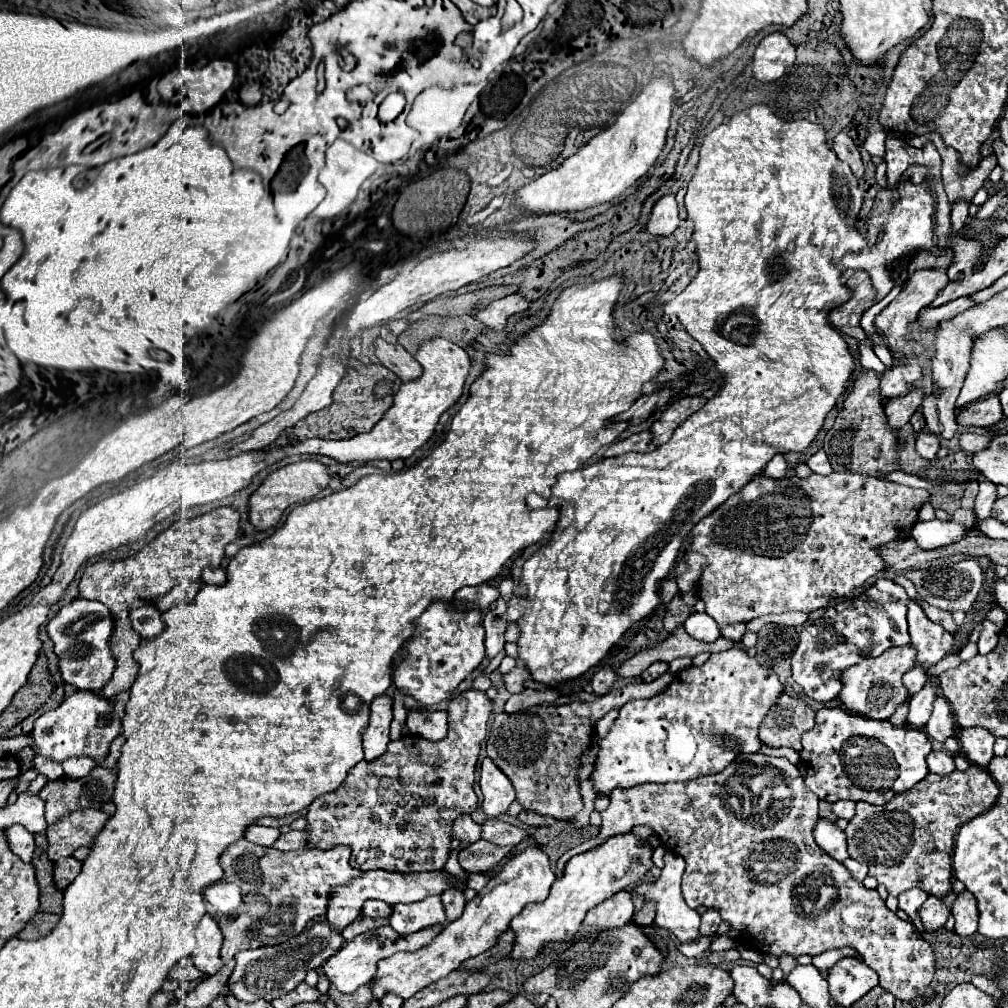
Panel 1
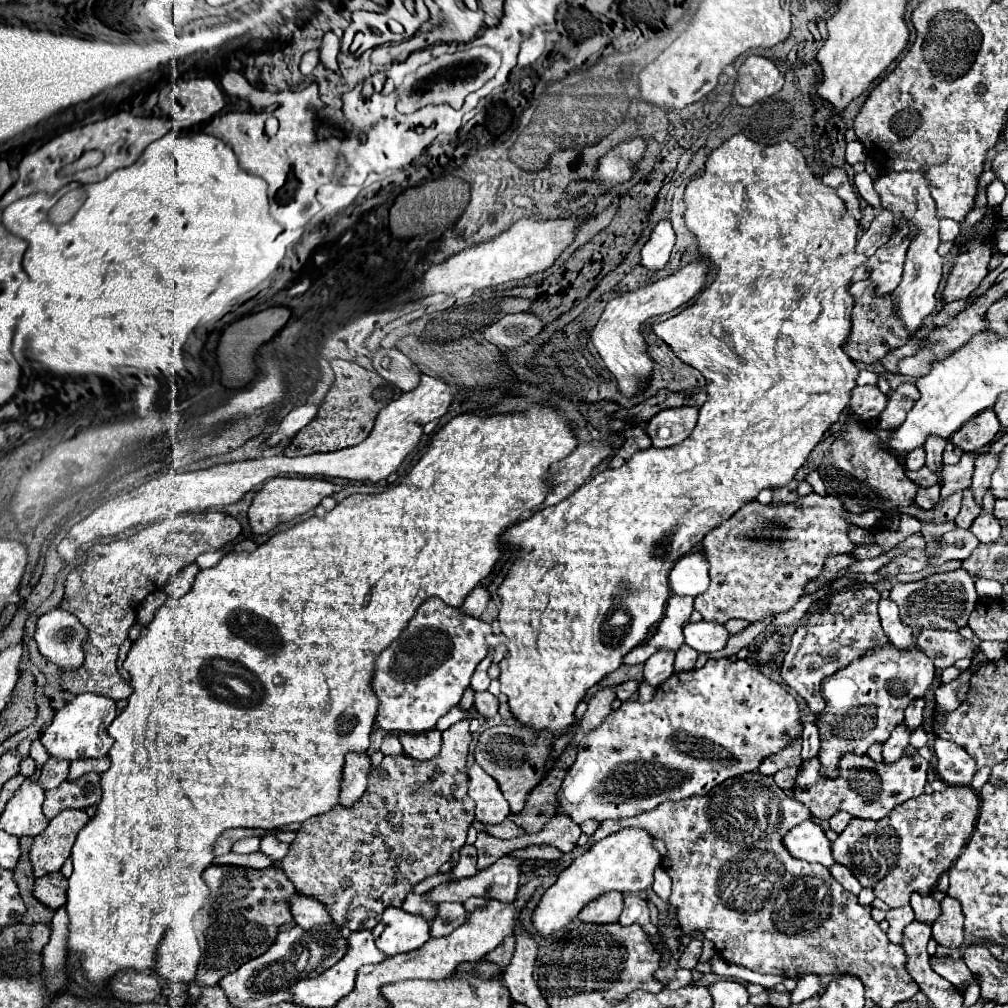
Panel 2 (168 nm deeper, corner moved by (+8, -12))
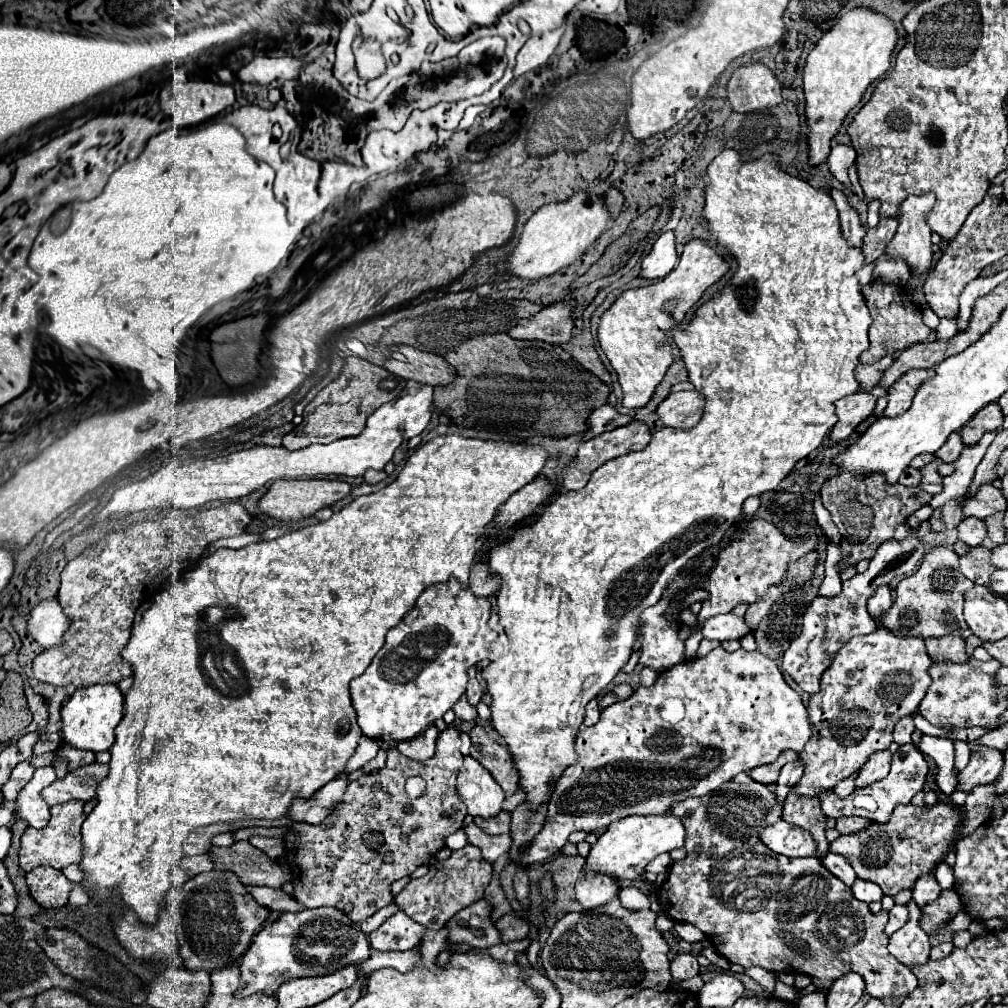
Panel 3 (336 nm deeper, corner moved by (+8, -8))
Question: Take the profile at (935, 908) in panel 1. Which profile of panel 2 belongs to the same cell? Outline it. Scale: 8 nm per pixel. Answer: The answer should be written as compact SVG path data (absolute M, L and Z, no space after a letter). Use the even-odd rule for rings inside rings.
M911 894L911 908L915 912L915 920L921 922L933 922L939 916L939 902L929 894L929 896L921 896L921 894Z

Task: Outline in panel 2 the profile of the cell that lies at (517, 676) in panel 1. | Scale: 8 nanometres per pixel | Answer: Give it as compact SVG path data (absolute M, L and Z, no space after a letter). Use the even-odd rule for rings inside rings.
M479 692L475 694L475 702L473 702L475 710L481 714L481 716L495 716L497 714L497 706L499 706L499 700L491 694L491 692Z

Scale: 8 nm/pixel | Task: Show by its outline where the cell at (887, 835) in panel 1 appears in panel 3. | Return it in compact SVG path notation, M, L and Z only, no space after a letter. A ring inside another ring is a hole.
M937 802L923 808L905 804L897 806L891 820L885 824L871 822L861 832L841 834L829 844L829 850L843 854L853 866L857 878L875 882L881 886L883 894L895 896L897 892L911 888L919 876L935 872L939 862L945 860L947 852L955 844L961 822L963 808L957 808L951 802Z

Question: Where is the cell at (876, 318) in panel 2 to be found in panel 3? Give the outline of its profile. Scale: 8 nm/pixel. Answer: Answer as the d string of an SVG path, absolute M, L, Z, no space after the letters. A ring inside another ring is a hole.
M873 280L861 288L869 314L873 318L873 324L869 328L869 348L861 354L861 364L873 364L881 360L887 354L895 354L915 342L925 342L929 336L929 328L921 320L919 308L903 294L901 286L897 284L885 284L881 280Z

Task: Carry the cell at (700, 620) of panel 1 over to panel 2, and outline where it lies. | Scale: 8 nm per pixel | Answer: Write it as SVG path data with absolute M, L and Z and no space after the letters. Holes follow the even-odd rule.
M701 620L697 624L691 624L691 622L685 624L683 636L685 636L685 644L689 644L693 650L711 654L711 652L717 652L725 646L729 632L723 624Z

